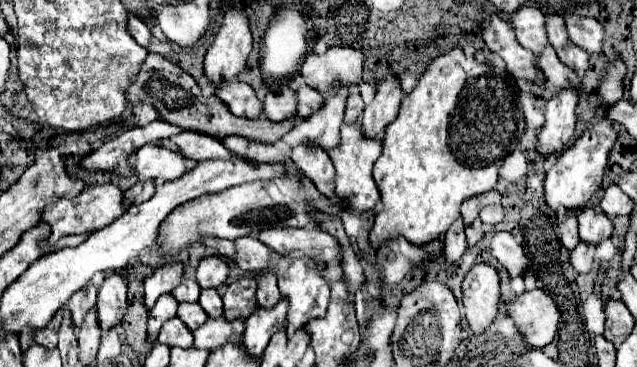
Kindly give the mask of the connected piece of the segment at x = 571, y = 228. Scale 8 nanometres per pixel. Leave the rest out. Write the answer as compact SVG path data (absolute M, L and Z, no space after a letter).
M573 213L567 215L565 223L563 223L563 229L561 229L561 243L565 249L573 251L579 243L579 233L577 233L577 217Z

